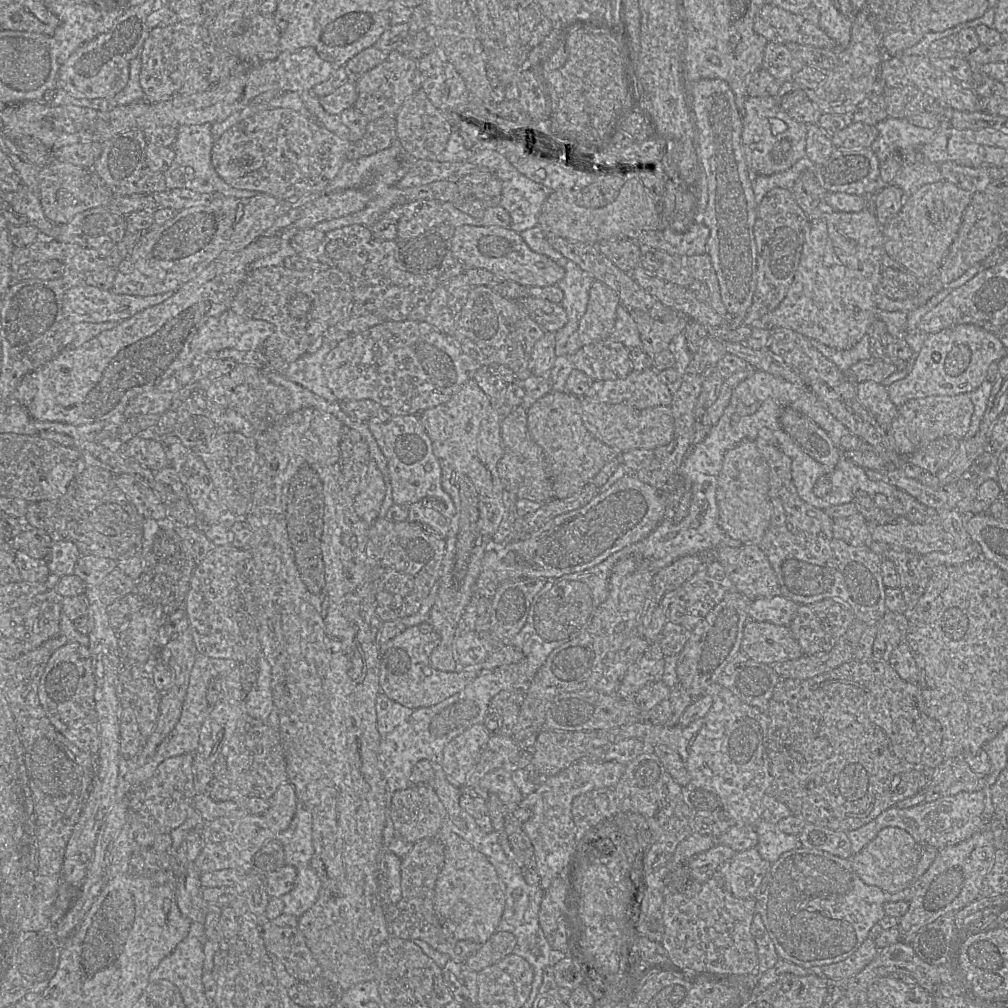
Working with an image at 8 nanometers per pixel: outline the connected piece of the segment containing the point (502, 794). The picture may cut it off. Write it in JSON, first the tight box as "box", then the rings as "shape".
{"box":[479,769,531,823],"shape":[[[496,769],[487,773],[479,782],[480,788],[489,794],[497,794],[499,798],[508,804],[514,817],[523,823],[531,817],[529,809],[519,807],[524,798],[511,778],[511,773],[504,769]]]}

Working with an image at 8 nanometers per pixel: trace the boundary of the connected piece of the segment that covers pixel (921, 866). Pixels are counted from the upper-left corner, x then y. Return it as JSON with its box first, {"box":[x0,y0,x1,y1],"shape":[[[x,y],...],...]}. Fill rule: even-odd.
{"box":[846,790,986,880],"shape":[[[980,790],[959,792],[955,795],[940,797],[909,808],[890,807],[869,823],[846,832],[851,842],[852,855],[860,852],[883,828],[902,828],[921,846],[921,855],[914,874],[914,880],[917,880],[935,860],[938,850],[960,843],[986,826],[983,817],[984,806],[985,794]]]}

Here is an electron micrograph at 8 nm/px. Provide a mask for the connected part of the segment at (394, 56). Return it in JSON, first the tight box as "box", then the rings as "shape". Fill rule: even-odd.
{"box":[354,49,421,122],"shape":[[[398,49],[389,52],[382,63],[354,78],[358,92],[354,107],[369,122],[383,117],[396,118],[404,101],[421,88],[421,74],[416,59],[400,53]]]}

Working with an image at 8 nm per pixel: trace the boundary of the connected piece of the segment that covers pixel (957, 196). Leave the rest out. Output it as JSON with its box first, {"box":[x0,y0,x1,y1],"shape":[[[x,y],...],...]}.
{"box":[882,180,972,279],"shape":[[[945,180],[920,187],[905,198],[900,212],[882,227],[886,254],[917,279],[928,279],[936,274],[957,237],[972,195]]]}

